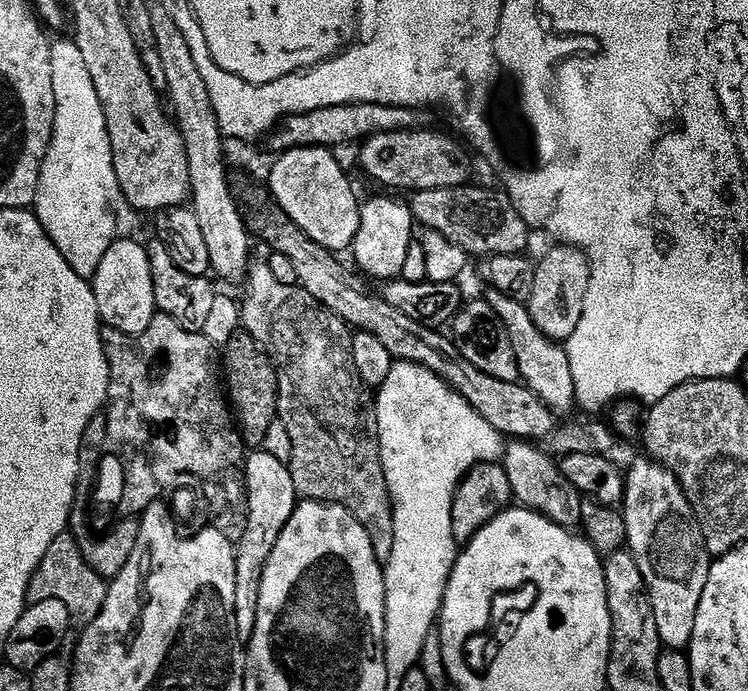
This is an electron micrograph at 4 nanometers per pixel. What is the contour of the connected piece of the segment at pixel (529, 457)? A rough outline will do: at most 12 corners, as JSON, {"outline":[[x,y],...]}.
{"outline":[[532,442],[502,463],[519,507],[569,530],[585,497]]}

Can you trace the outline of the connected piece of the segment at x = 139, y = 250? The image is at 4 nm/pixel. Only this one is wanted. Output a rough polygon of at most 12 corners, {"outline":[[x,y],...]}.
{"outline":[[116,239],[90,283],[107,327],[131,337],[158,309],[143,243]]}

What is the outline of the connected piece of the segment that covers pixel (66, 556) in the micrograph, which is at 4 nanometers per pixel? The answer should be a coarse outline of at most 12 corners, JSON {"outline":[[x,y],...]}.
{"outline":[[75,536],[50,542],[28,604],[57,600],[77,629],[106,606],[109,581]]}

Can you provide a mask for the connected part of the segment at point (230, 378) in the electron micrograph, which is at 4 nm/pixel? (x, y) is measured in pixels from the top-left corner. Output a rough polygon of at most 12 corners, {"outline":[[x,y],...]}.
{"outline":[[248,332],[224,346],[224,380],[245,447],[278,418],[276,368]]}

